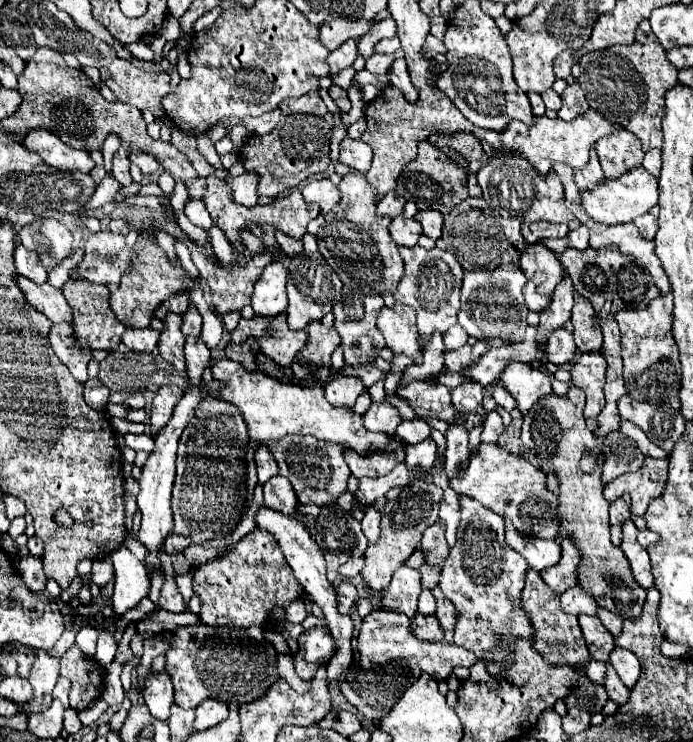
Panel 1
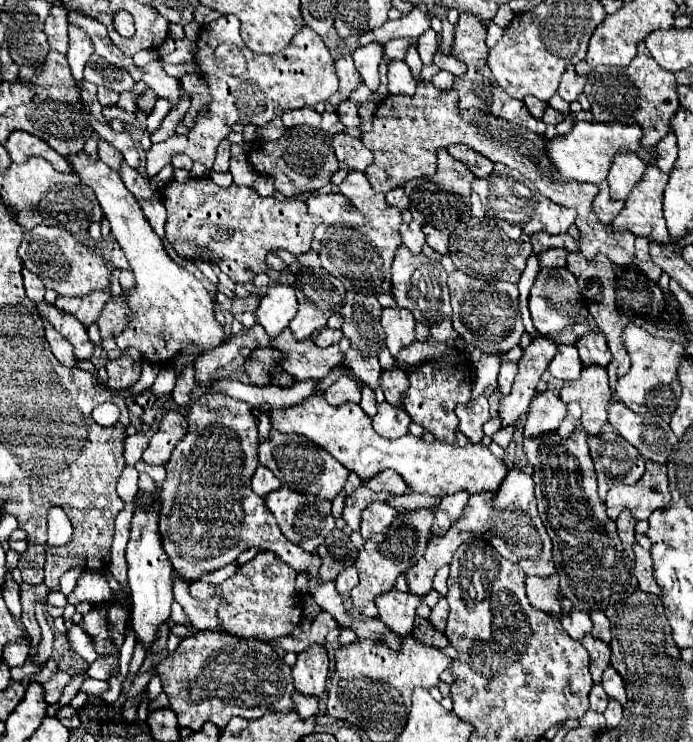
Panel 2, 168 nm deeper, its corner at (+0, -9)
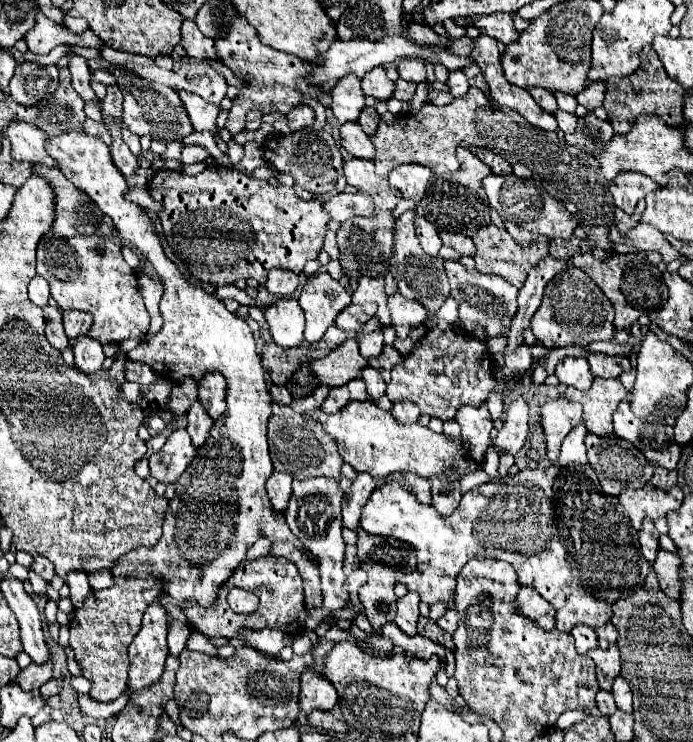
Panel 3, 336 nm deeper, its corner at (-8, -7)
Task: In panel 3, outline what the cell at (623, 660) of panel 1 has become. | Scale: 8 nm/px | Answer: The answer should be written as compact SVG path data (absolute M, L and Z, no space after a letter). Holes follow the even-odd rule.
M618 676L618 678L614 680L612 694L614 694L616 706L618 706L622 712L632 712L632 692L630 692L630 686L626 684L626 680L624 680L622 676Z

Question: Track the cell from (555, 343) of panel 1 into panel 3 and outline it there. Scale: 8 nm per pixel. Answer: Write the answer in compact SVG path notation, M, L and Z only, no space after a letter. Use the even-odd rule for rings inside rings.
M562 358L556 366L556 376L562 384L574 386L578 390L590 388L594 376L586 364L586 358Z

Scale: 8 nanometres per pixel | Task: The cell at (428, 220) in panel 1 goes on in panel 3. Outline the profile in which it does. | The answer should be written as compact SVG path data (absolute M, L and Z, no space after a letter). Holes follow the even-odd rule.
M440 232L440 238L446 246L454 248L462 256L474 256L474 244L472 244L470 236L458 234L458 232Z

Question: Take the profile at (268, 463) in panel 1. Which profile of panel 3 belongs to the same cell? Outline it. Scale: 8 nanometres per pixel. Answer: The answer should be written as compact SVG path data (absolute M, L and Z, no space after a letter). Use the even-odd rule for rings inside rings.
M274 472L270 480L266 480L266 494L272 500L272 510L274 512L284 512L288 504L288 496L292 492L290 488L292 478L286 472Z

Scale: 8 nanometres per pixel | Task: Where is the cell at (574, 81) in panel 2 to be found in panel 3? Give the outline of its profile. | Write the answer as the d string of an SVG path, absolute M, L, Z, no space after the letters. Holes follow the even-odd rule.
M600 80L598 82L588 82L586 88L576 94L576 100L578 100L578 104L586 106L588 112L592 112L592 108L602 106L604 90L606 90L606 84L604 82L600 82Z

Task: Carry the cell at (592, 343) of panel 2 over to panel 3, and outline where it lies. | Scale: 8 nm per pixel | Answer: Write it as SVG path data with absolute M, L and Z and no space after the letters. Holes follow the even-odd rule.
M588 354L588 364L594 376L600 378L618 378L622 372L630 370L630 360L626 356L610 356L610 354Z

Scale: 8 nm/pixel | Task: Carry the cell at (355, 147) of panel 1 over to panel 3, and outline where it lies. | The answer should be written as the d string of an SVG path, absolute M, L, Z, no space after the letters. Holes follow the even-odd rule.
M346 122L340 126L340 146L356 158L374 160L376 156L376 148L370 136L360 128L358 122Z

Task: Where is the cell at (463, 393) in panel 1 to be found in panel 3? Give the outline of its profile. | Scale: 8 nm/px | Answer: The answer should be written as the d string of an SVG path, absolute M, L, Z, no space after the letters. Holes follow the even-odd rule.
M462 406L456 414L456 422L462 426L462 438L470 444L466 452L472 460L484 460L486 448L490 446L492 416L484 406Z

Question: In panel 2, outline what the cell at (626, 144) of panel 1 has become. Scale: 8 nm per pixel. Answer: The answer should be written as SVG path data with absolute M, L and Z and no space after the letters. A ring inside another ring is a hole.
M618 154L614 158L614 166L610 168L608 174L608 184L610 184L610 198L612 200L626 200L630 190L642 180L646 170L646 164L636 156L636 154Z

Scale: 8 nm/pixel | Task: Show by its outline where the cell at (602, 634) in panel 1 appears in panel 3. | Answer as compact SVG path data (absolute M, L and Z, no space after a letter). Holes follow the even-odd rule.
M612 644L606 650L594 648L594 650L588 652L588 656L596 664L596 676L598 676L600 688L602 690L610 690L614 678L620 674L620 654L618 654L618 646Z

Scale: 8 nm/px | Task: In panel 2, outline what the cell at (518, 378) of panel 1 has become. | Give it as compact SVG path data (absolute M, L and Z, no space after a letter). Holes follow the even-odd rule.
M546 390L544 394L538 394L534 402L530 404L526 426L524 426L524 436L536 438L546 432L556 432L564 416L566 416L566 404L562 404L558 396Z

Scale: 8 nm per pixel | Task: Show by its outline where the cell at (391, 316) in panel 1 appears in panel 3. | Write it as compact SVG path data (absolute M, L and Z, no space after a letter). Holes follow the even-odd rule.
M394 294L388 298L388 310L392 314L392 328L396 330L398 338L408 338L412 328L420 326L428 312L414 300L406 300L400 294Z

